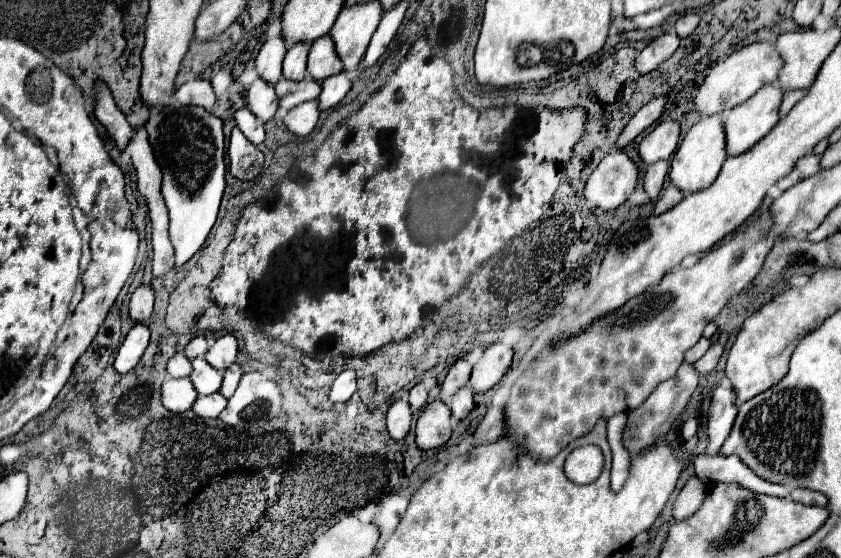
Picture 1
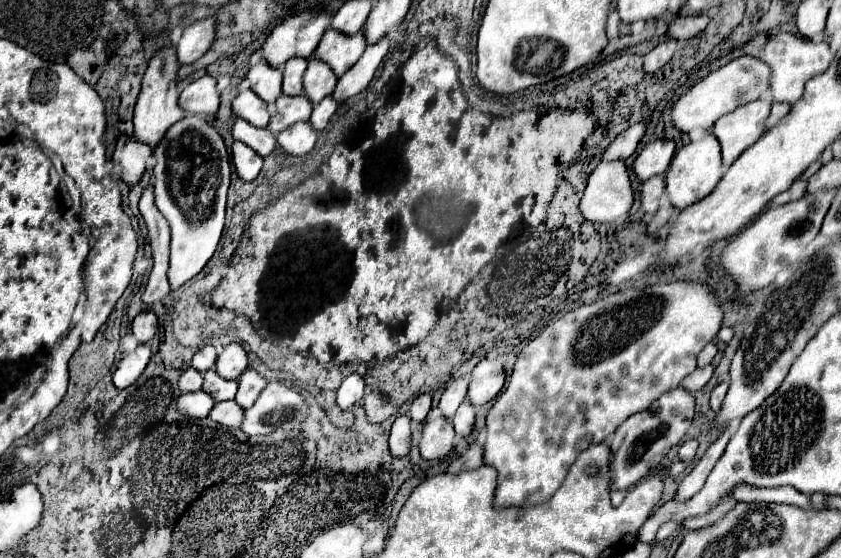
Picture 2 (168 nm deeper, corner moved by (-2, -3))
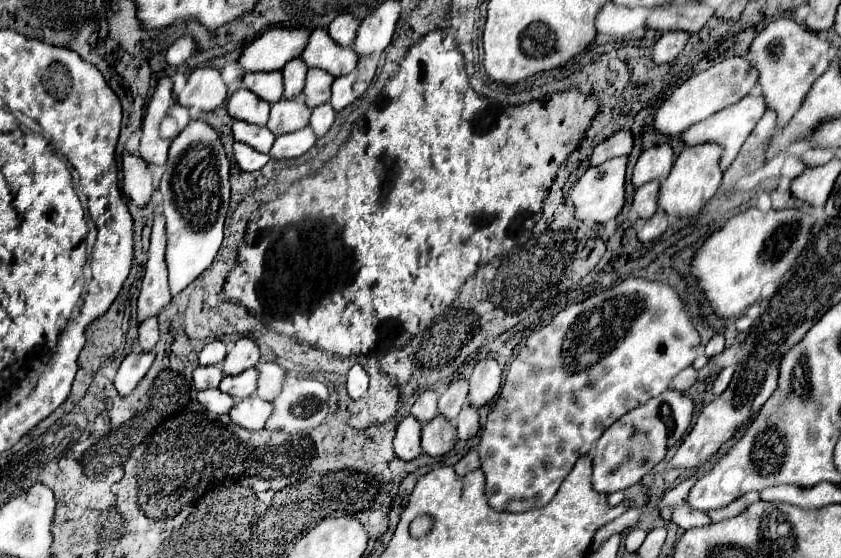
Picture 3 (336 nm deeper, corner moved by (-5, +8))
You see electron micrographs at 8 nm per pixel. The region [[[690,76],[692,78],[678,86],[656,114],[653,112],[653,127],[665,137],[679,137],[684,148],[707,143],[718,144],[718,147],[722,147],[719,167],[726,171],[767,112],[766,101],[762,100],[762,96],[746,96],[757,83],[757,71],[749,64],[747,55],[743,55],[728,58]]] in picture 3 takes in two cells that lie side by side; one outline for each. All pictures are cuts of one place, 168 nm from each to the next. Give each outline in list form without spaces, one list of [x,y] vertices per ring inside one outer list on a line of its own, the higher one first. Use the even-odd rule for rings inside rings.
[[[747,55],[728,58],[716,66],[699,74],[692,73],[690,76],[692,78],[686,80],[682,86],[678,86],[672,92],[672,96],[658,108],[658,112],[652,114],[654,129],[665,137],[680,138],[690,126],[707,120],[709,116],[741,100],[757,83],[757,71],[752,64],[749,64]]]
[[[756,94],[744,96],[738,102],[731,104],[727,108],[723,108],[717,114],[709,116],[707,120],[687,128],[681,134],[680,141],[684,148],[707,143],[718,144],[718,147],[722,147],[719,167],[720,170],[726,171],[740,153],[742,145],[746,143],[746,139],[750,137],[750,134],[754,131],[755,126],[760,122],[765,112],[767,112],[767,106],[766,101],[762,100],[762,96],[756,96]]]

